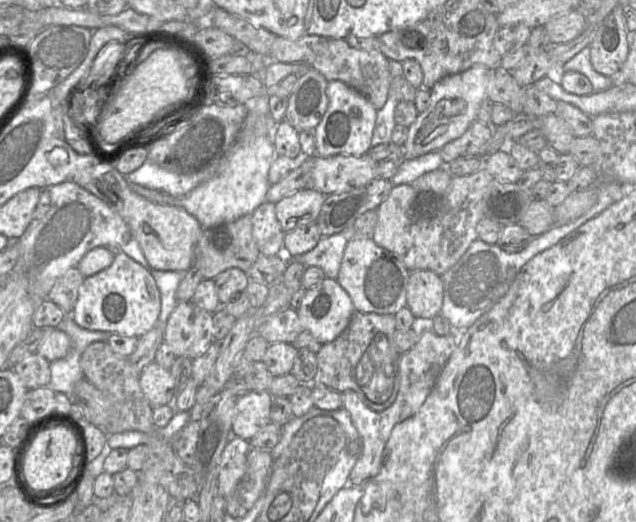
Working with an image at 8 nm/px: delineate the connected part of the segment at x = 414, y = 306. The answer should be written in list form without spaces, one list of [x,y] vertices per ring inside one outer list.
[[[430,270],[410,271],[407,285],[407,307],[415,318],[433,319],[441,314],[443,281]]]

